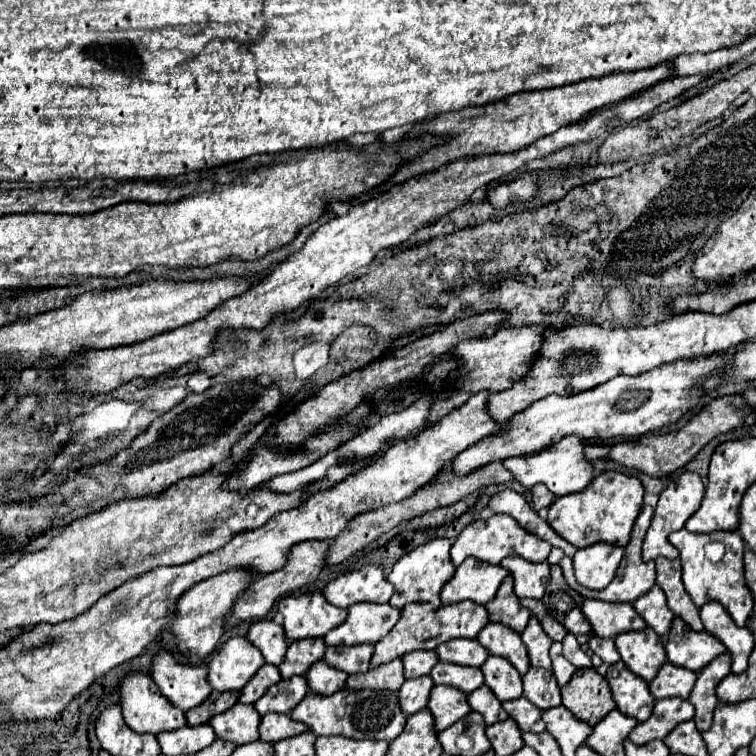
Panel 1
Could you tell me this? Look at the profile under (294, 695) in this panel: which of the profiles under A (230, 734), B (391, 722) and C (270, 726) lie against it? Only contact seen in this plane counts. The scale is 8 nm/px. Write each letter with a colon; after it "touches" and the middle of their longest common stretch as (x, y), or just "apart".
A: touches (257, 710)
B: touches (298, 702)
C: touches (275, 712)

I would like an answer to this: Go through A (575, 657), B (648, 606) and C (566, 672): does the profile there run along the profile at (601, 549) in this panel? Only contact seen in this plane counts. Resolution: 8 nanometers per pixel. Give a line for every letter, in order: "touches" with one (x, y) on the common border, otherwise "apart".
A: apart
B: apart
C: apart

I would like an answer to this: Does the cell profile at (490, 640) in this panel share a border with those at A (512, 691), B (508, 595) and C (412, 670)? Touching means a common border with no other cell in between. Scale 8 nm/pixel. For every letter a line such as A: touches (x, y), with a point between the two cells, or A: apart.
A: touches (509, 662)
B: touches (506, 625)
C: apart

